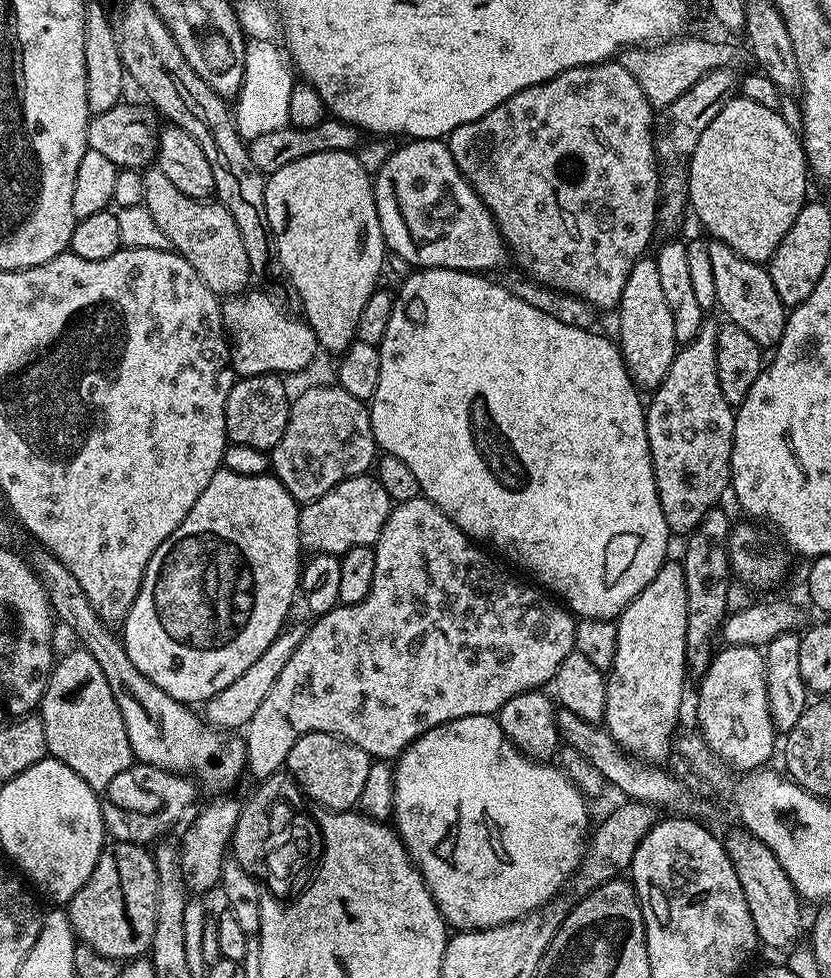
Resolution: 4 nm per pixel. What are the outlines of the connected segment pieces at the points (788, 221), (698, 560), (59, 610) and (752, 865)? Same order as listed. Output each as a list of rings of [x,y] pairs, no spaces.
[[[745,98],[732,100],[722,106],[718,118],[706,126],[686,164],[686,200],[691,211],[692,208],[696,211],[701,226],[709,232],[707,235],[713,240],[726,242],[730,250],[742,254],[742,258],[753,260],[755,264],[764,264],[772,259],[774,250],[778,250],[778,242],[786,238],[786,230],[794,226],[798,210],[802,210],[810,196],[810,169],[808,159],[804,157],[803,139],[797,129],[792,129],[780,115],[777,110],[767,109]]]
[[[717,506],[698,522],[694,531],[687,533],[684,544],[684,556],[682,563],[684,565],[684,577],[686,578],[686,610],[688,611],[688,629],[686,630],[686,650],[688,651],[687,671],[694,674],[693,677],[699,678],[706,674],[714,655],[712,648],[712,639],[717,639],[724,623],[724,617],[729,615],[728,608],[728,580],[730,581],[730,565],[728,562],[728,535],[732,533],[733,521],[728,521],[728,516],[723,512],[723,507]]]
[[[36,550],[36,553],[30,556],[30,563],[33,572],[36,573],[36,577],[42,582],[42,586],[46,590],[53,617],[59,623],[61,620],[80,639],[77,640],[79,647],[86,649],[94,658],[94,662],[98,662],[98,666],[102,666],[102,674],[106,674],[110,694],[114,694],[114,702],[118,702],[118,710],[122,714],[122,722],[126,726],[126,738],[130,738],[133,757],[139,763],[149,764],[167,772],[175,772],[187,777],[193,776],[201,785],[204,783],[212,791],[212,794],[224,794],[227,793],[224,792],[227,788],[234,787],[239,782],[240,775],[245,775],[248,766],[248,754],[243,735],[232,730],[221,730],[212,727],[211,724],[201,719],[197,713],[196,717],[192,713],[195,711],[189,705],[170,698],[170,694],[166,694],[166,690],[154,686],[154,682],[150,682],[150,678],[146,678],[138,670],[138,666],[134,666],[134,662],[130,662],[130,658],[124,649],[123,639],[117,633],[115,636],[108,629],[111,627],[108,627],[105,621],[101,620],[100,616],[97,615],[94,606],[90,606],[90,598],[86,598],[82,586],[78,586],[78,578],[74,578],[74,574],[70,574],[70,570],[62,561],[57,560],[55,556],[43,550]]]
[[[736,826],[726,838],[724,845],[731,864],[734,866],[738,882],[742,882],[742,894],[746,894],[746,906],[750,906],[750,918],[754,918],[756,939],[768,948],[791,949],[800,936],[800,904],[802,898],[790,882],[786,870],[782,869],[778,858],[764,842],[748,830]]]

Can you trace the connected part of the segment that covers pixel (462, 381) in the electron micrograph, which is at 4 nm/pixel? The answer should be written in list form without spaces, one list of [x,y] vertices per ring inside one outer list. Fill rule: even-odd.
[[[421,268],[409,272],[412,273],[405,278],[400,292],[395,293],[390,326],[386,326],[386,334],[378,345],[378,390],[370,401],[373,437],[377,445],[387,455],[406,462],[414,478],[418,478],[425,500],[441,508],[473,541],[489,549],[497,548],[510,563],[529,572],[537,580],[533,581],[541,589],[559,597],[569,612],[580,618],[615,621],[620,612],[626,610],[626,606],[634,602],[634,598],[642,594],[650,582],[654,582],[658,570],[670,556],[670,533],[658,498],[646,434],[646,404],[643,399],[640,401],[641,393],[632,383],[617,341],[599,331],[587,332],[576,324],[567,324],[535,308],[530,301],[515,296],[510,289],[487,280],[489,277],[484,274],[459,272],[457,268]]]

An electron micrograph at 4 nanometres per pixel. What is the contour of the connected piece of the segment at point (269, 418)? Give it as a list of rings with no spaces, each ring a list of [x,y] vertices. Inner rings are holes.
[[[279,375],[246,376],[237,379],[226,398],[226,430],[231,443],[254,446],[268,452],[283,436],[286,430],[290,393],[284,389]]]

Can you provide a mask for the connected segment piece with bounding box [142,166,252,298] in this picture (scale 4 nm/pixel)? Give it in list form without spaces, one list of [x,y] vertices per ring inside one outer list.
[[[149,166],[142,172],[142,194],[144,195],[143,206],[150,210],[150,218],[158,225],[158,230],[166,234],[171,251],[177,252],[198,274],[202,282],[206,282],[209,290],[216,293],[220,298],[231,298],[237,294],[243,293],[249,287],[252,271],[250,262],[246,258],[246,245],[242,242],[242,234],[238,234],[238,226],[234,223],[234,218],[230,218],[230,210],[223,208],[219,202],[212,200],[195,200],[170,182],[166,174],[162,174],[159,166]]]

